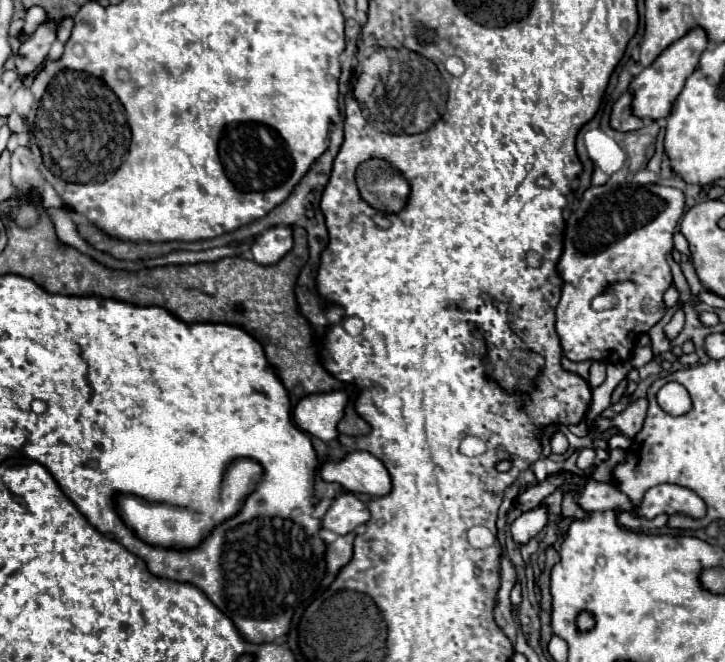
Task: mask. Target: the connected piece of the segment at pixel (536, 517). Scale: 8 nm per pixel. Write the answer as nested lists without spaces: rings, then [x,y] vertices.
[[[539,504],[531,512],[523,512],[513,524],[511,524],[511,534],[517,544],[525,544],[527,540],[535,538],[547,524],[549,510],[545,504]]]

